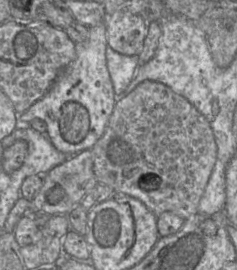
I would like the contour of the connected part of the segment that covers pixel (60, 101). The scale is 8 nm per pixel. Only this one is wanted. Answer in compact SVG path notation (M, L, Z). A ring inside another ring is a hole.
M105 23L89 27L88 38L75 44L74 60L61 71L45 95L19 115L19 124L43 120L47 125L46 136L57 150L66 155L91 150L104 133L118 99L106 66L107 45Z

